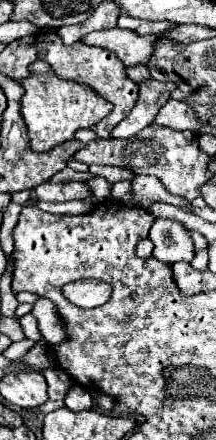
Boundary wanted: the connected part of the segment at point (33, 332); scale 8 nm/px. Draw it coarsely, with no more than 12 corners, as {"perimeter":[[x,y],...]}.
{"perimeter":[[31,313],[21,317],[23,335],[41,341],[37,319]]}

